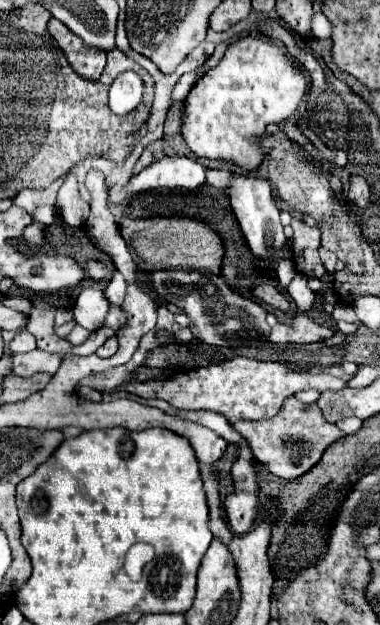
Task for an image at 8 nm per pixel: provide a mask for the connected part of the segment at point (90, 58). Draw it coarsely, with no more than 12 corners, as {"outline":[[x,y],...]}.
{"outline":[[57,18],[49,34],[73,70],[97,80],[105,52],[87,48]]}

